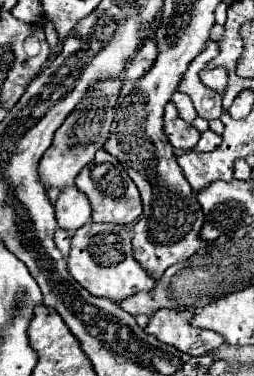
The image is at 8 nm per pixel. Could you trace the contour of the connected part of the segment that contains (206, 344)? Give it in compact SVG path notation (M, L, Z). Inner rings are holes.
M158 310L150 316L146 334L156 336L160 342L178 348L190 356L204 356L206 352L224 344L224 338L214 330L202 330L190 326L190 310Z

